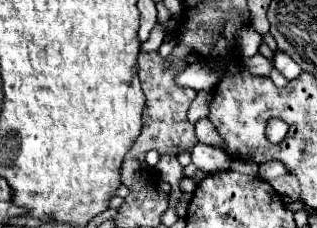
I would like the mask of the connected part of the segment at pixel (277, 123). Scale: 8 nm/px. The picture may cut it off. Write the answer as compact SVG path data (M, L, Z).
M272 118L266 128L266 136L272 144L278 144L284 140L288 133L288 125L281 119Z

